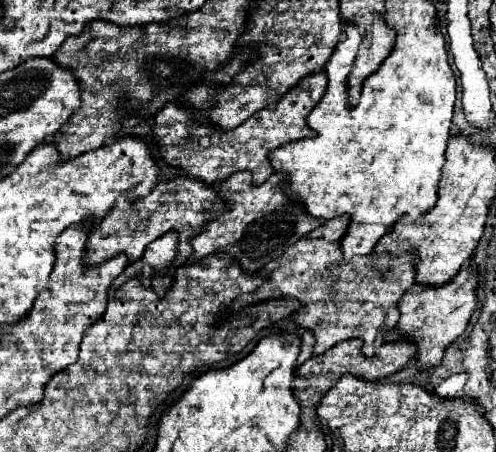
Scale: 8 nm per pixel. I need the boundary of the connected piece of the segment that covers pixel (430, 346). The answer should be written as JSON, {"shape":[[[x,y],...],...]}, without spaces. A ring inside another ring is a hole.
{"shape":[[[469,263],[469,267],[461,267],[459,275],[455,275],[449,283],[445,285],[437,285],[437,287],[429,287],[429,285],[415,285],[411,287],[403,299],[399,301],[399,323],[395,327],[395,331],[391,331],[387,335],[387,341],[395,341],[397,333],[399,335],[407,335],[409,339],[413,337],[413,341],[417,343],[417,357],[415,357],[415,365],[419,369],[427,369],[427,367],[435,367],[441,363],[445,349],[463,335],[471,313],[477,307],[477,277],[479,277],[479,269],[475,263]]]}

